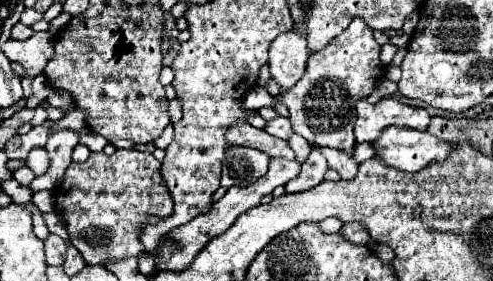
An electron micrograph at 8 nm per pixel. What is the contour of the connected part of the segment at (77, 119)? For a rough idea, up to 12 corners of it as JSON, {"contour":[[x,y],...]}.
{"contour":[[81,110],[67,112],[63,120],[53,122],[53,128],[83,130],[85,114]]}

